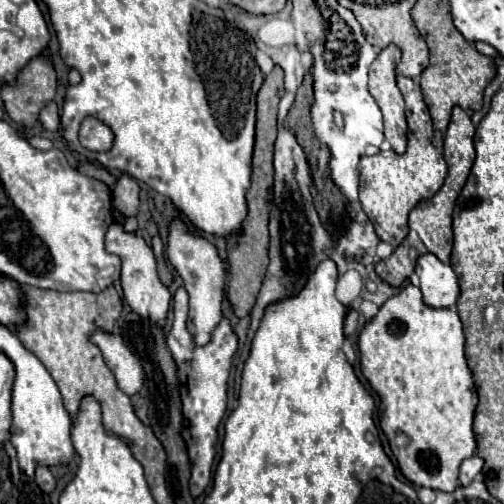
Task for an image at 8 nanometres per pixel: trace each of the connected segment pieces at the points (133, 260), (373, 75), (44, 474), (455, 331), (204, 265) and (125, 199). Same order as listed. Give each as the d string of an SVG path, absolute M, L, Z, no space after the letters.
M112 223L106 231L106 251L114 253L120 257L122 261L122 293L124 293L124 301L132 307L132 311L136 311L142 317L152 319L154 323L164 325L168 309L170 309L170 301L172 295L170 291L162 285L162 281L158 279L158 271L156 271L156 259L152 253L152 247L136 233L128 233L124 229L122 223Z
M388 45L380 51L376 61L370 65L370 95L376 99L384 115L384 135L396 153L406 151L406 117L404 99L396 87L396 65L400 61L400 49Z
M38 465L36 467L36 475L34 475L34 481L38 483L38 487L44 491L44 493L50 493L56 485L56 479L52 477L50 469L46 465Z
M406 285L398 295L390 297L378 315L366 323L358 337L362 373L370 387L380 395L380 427L388 437L392 453L402 475L416 487L452 491L458 485L458 469L466 457L476 453L476 437L472 431L474 409L478 403L472 371L464 357L464 331L456 311L432 309L422 301L420 289Z
M172 219L168 225L168 247L166 247L168 261L180 273L184 281L184 289L190 295L190 311L188 311L188 333L194 337L194 345L204 347L210 343L212 331L222 321L222 297L228 277L228 265L218 255L218 249L212 241L202 235L196 235L184 219Z
M120 175L116 189L112 191L112 205L114 205L114 213L116 219L124 221L130 215L138 213L138 193L140 193L140 185L138 181L134 181L130 175Z

